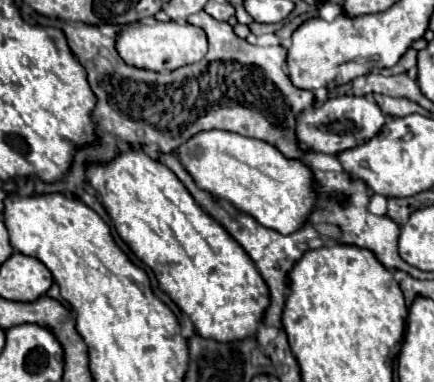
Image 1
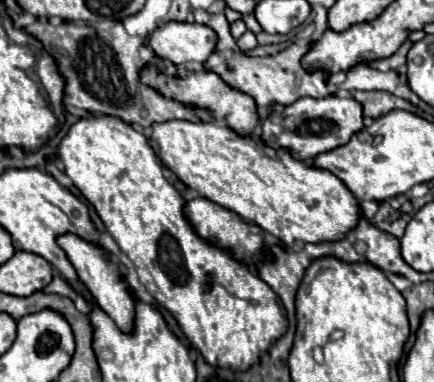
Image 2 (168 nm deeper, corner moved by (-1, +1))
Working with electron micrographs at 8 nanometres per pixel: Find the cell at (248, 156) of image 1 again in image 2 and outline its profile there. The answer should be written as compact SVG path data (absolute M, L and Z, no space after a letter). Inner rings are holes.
M170 120L164 124L152 126L152 144L160 148L162 164L176 174L188 188L196 190L202 198L216 202L218 206L238 214L244 220L250 220L274 234L284 244L294 240L302 242L322 242L322 240L340 240L348 230L352 230L362 214L352 192L328 170L316 168L304 160L292 156L286 148L270 148L262 140L250 136L240 136L226 124L218 122L186 122Z

